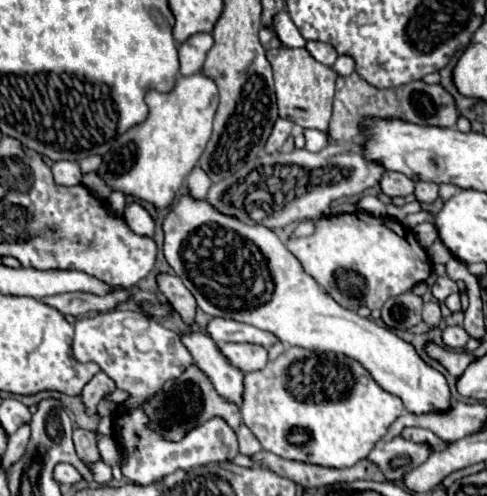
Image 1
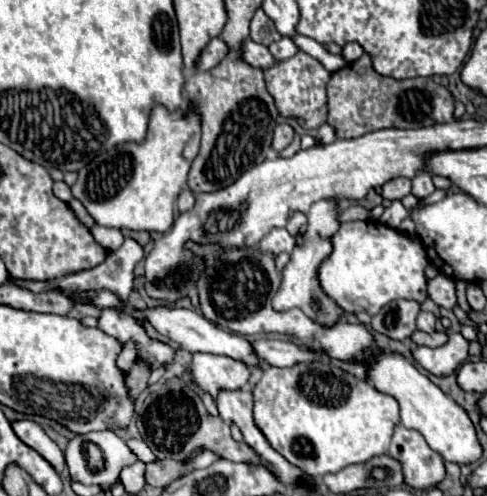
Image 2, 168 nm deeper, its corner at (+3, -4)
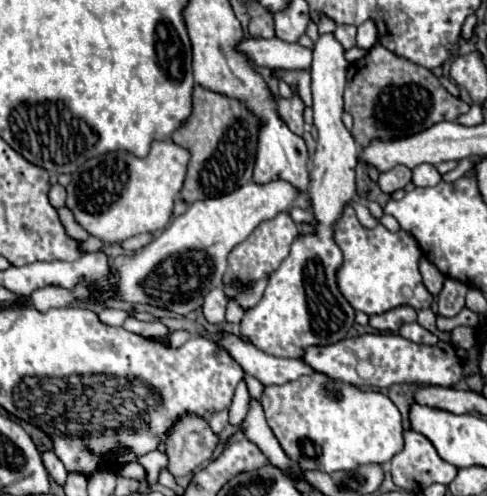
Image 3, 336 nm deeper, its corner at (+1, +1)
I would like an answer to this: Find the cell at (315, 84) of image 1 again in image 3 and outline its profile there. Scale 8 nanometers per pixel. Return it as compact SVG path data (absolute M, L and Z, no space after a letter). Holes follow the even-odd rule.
M273 69L273 77L285 81L287 85L291 85L291 87L299 93L301 101L303 101L306 106L312 105L311 73L309 73L309 69L295 69L295 71Z

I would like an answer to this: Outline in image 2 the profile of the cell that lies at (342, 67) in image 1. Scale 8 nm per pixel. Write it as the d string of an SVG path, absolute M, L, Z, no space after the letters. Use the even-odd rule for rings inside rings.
M349 42L349 44L343 46L343 56L345 56L347 62L355 62L363 52L365 52L363 46L357 44L357 42Z

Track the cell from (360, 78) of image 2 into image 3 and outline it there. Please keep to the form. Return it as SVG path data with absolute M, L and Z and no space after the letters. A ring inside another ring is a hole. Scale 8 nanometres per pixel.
M375 43L363 59L351 65L345 85L345 111L353 117L351 135L359 147L371 139L419 133L439 121L455 121L469 111L463 99L453 97L439 79L421 65L403 61Z

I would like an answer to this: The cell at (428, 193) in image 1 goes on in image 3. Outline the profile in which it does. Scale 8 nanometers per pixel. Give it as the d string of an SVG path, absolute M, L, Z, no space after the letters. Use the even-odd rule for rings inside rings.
M423 163L413 169L413 183L417 187L435 187L439 181L441 181L441 175L433 165Z

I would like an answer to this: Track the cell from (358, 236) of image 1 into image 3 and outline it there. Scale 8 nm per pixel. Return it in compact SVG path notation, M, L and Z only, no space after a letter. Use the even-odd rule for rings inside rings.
M347 205L341 221L335 227L339 227L339 249L343 251L343 263L337 269L337 285L355 311L375 315L399 305L411 305L417 311L431 305L433 297L425 289L419 273L423 253L415 237L411 237L407 231L391 233L381 223L367 229L359 223L351 205Z

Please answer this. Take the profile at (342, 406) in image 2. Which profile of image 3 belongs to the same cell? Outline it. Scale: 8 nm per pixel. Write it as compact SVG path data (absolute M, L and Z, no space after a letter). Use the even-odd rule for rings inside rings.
M325 373L303 375L295 381L283 385L267 385L261 395L261 405L265 411L265 419L281 443L283 451L301 467L301 469L317 469L325 473L355 469L365 463L389 463L391 457L403 447L403 427L401 413L393 405L393 401L379 391L361 391L359 387L335 381Z

